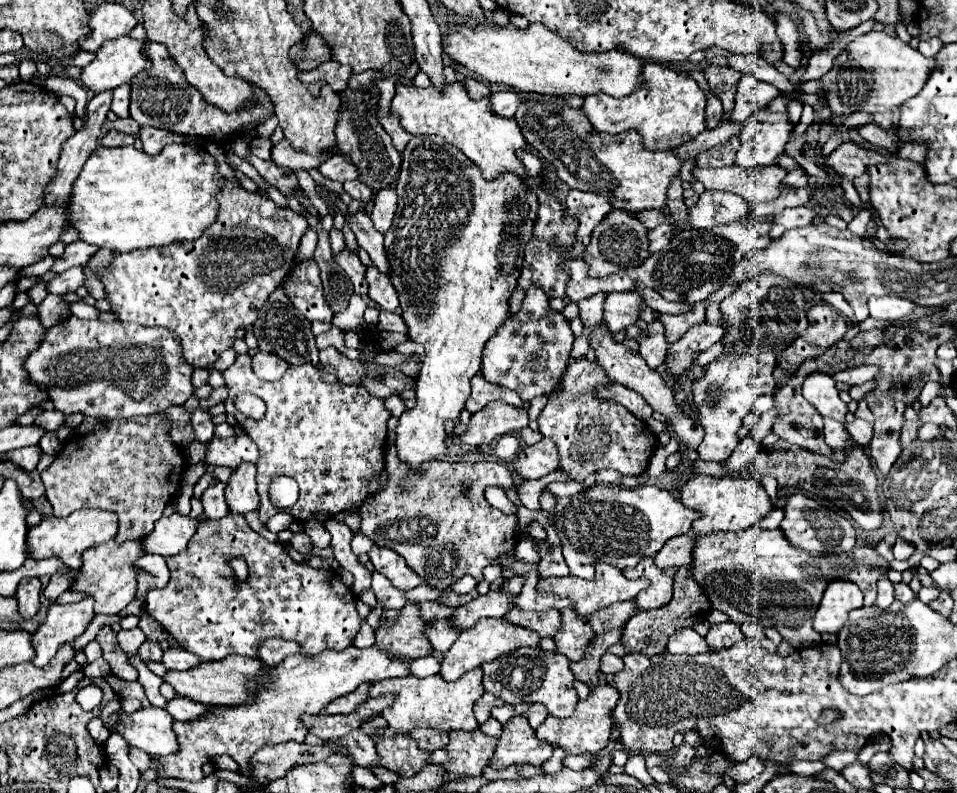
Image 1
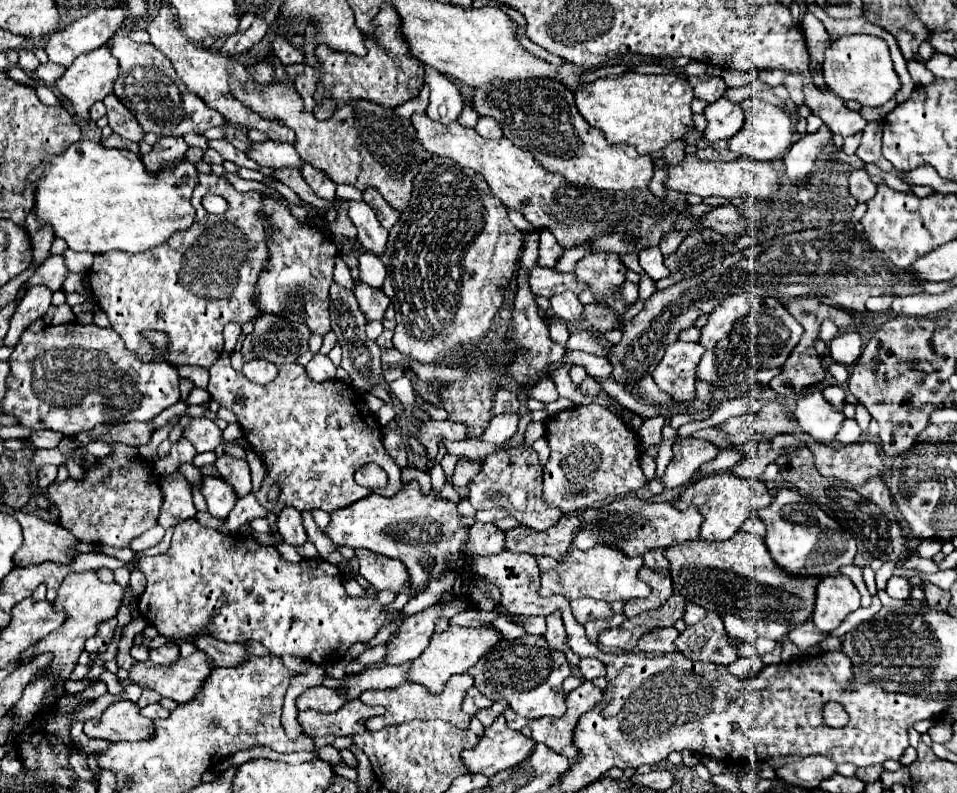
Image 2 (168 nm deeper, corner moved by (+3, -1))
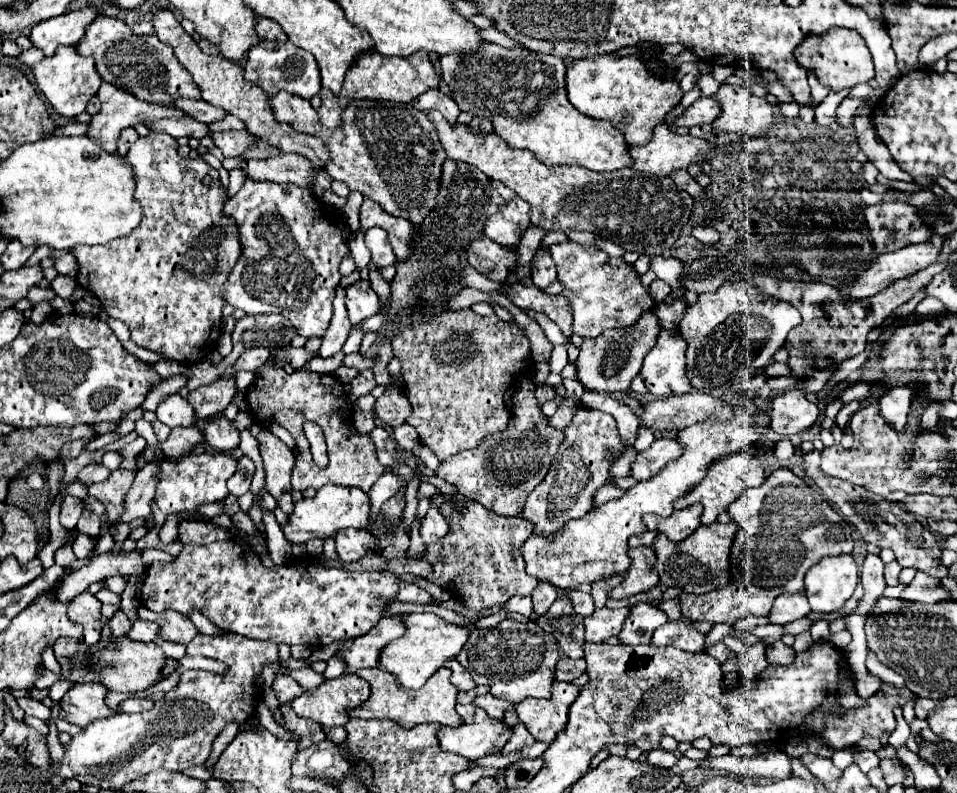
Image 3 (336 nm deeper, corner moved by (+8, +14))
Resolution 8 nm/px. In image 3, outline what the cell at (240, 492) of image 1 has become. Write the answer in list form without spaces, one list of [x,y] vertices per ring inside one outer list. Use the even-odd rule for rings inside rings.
[[[208,417],[204,437],[206,443],[218,451],[232,451],[240,445],[240,431],[226,417]]]

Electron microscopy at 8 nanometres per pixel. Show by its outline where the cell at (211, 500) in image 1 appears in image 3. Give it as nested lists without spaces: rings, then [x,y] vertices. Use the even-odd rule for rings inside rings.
[[[204,451],[196,455],[188,455],[182,459],[166,459],[158,463],[156,471],[156,497],[154,501],[162,509],[162,513],[184,513],[184,511],[196,511],[204,503],[214,503],[223,500],[228,495],[226,481],[236,473],[238,459],[230,453],[214,453]]]

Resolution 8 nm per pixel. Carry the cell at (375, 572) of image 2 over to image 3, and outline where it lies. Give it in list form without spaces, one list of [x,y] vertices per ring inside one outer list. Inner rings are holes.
[[[340,529],[334,537],[336,553],[342,561],[358,561],[366,555],[366,549],[376,549],[378,537],[366,529]]]

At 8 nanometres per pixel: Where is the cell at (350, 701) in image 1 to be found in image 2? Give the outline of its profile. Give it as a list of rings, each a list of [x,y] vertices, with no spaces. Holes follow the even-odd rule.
[[[315,686],[313,692],[303,692],[297,698],[299,710],[317,710],[317,712],[337,712],[347,702],[347,694],[341,688]]]

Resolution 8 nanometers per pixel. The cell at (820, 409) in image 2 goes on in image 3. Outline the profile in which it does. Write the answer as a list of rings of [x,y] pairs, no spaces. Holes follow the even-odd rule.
[[[784,391],[772,399],[770,427],[780,435],[800,433],[812,427],[820,417],[818,405],[806,399],[804,391]]]

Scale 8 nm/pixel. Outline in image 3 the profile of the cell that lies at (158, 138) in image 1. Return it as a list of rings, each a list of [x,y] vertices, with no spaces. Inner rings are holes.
[[[150,133],[148,137],[140,137],[128,151],[126,155],[126,161],[128,165],[132,167],[134,171],[134,179],[136,179],[136,189],[134,189],[134,199],[142,205],[142,221],[140,225],[126,237],[118,237],[114,241],[108,241],[104,245],[74,245],[70,249],[70,253],[76,257],[76,263],[78,263],[78,275],[76,275],[76,281],[80,287],[84,289],[90,289],[102,303],[102,307],[106,309],[106,313],[112,317],[112,319],[120,319],[124,321],[130,331],[132,331],[132,341],[138,343],[140,347],[144,349],[150,349],[150,351],[156,351],[160,353],[164,359],[170,359],[170,361],[178,361],[182,365],[194,365],[196,361],[202,361],[206,357],[212,355],[212,351],[216,349],[216,343],[218,343],[218,337],[222,335],[220,327],[222,327],[222,307],[224,307],[224,297],[220,297],[220,285],[224,283],[224,277],[228,277],[228,273],[232,271],[232,265],[236,265],[236,259],[240,257],[240,243],[238,243],[238,237],[236,237],[236,225],[232,225],[232,221],[228,221],[228,217],[222,217],[222,207],[228,199],[228,193],[226,189],[218,183],[218,171],[212,169],[208,163],[204,163],[200,157],[198,159],[180,159],[180,155],[176,153],[176,139],[174,137],[168,137],[166,133]],[[210,175],[212,183],[206,191],[206,185],[202,183],[202,179]]]

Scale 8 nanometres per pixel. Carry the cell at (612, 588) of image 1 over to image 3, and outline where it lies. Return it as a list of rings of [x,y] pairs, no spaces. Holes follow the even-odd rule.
[[[732,401],[728,405],[734,411],[730,419],[706,419],[702,423],[678,431],[676,441],[682,447],[682,455],[666,463],[648,481],[640,481],[628,491],[624,491],[620,499],[612,499],[600,507],[590,509],[580,519],[568,521],[568,525],[564,525],[564,529],[556,533],[556,541],[540,541],[540,537],[528,537],[528,541],[522,547],[526,573],[536,579],[546,579],[558,589],[572,589],[582,583],[594,583],[614,573],[628,571],[628,537],[646,531],[646,525],[642,523],[644,513],[657,514],[662,518],[670,516],[674,511],[674,499],[686,495],[694,485],[698,485],[698,481],[706,475],[708,467],[716,459],[760,443],[770,423],[768,415],[762,411],[750,415],[742,401]]]

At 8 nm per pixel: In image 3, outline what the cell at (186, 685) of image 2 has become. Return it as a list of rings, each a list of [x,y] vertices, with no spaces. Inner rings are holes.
[[[108,637],[102,641],[102,649],[90,661],[90,671],[94,671],[98,683],[102,683],[108,691],[120,691],[136,695],[154,683],[158,683],[162,667],[164,667],[164,653],[158,645],[152,643],[138,643],[130,637]]]

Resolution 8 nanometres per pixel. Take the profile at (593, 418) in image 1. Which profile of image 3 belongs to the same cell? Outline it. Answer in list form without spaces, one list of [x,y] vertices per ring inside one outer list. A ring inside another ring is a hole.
[[[588,407],[576,411],[572,423],[564,429],[564,435],[564,445],[560,447],[560,453],[556,453],[556,461],[552,461],[548,477],[528,495],[522,511],[518,513],[518,517],[528,519],[534,525],[532,533],[540,537],[552,537],[566,521],[584,517],[592,509],[592,495],[608,481],[608,469],[612,465],[606,451],[622,451],[614,417]]]

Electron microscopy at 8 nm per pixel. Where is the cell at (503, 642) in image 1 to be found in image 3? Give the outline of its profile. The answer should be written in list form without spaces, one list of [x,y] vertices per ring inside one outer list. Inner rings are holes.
[[[404,613],[402,623],[406,627],[406,633],[384,645],[378,657],[378,665],[384,671],[392,673],[396,681],[406,689],[420,689],[424,681],[444,665],[444,661],[456,657],[470,633],[468,627],[448,623],[434,613]]]

